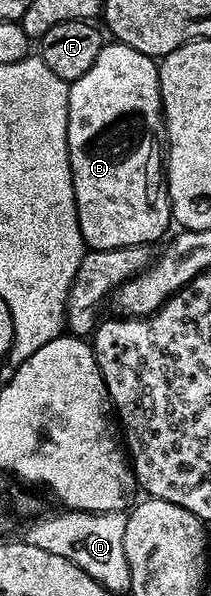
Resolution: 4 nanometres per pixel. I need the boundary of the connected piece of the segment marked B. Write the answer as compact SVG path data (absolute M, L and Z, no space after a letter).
M120 43L102 44L95 63L69 85L67 147L79 231L89 249L152 246L171 226L169 186L163 172L165 115L161 107L158 62Z

